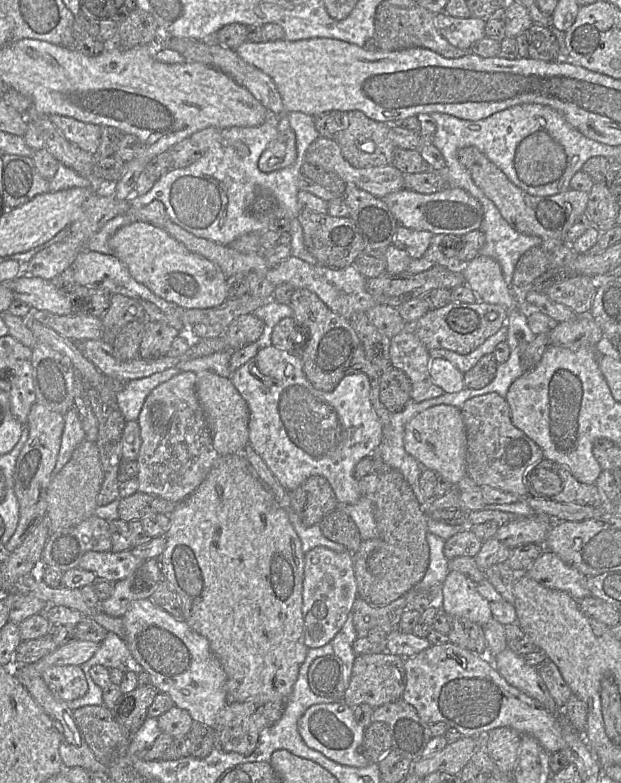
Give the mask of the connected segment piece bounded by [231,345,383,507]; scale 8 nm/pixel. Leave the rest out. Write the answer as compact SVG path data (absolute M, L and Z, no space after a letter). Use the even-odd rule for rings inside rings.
M267 345L235 370L231 381L249 407L248 442L284 489L294 490L310 476L319 475L328 480L339 507L355 504L362 497L359 480L354 476L355 466L364 457L377 452L383 435L383 426L370 401L370 383L365 374L346 375L333 391L321 391L307 379L301 357Z

